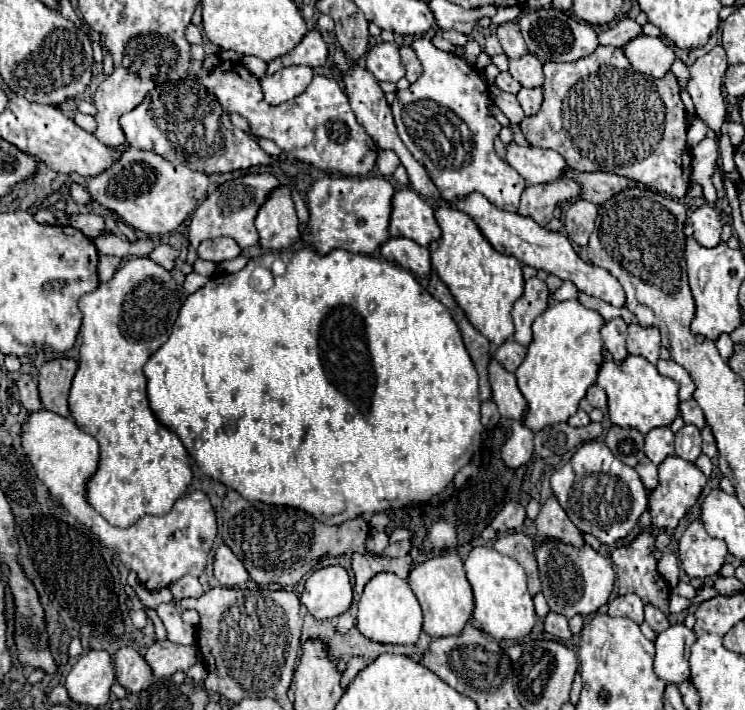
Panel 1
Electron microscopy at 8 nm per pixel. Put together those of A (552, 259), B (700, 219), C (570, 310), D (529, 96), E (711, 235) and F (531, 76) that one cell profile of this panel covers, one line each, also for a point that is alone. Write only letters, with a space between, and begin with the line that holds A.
A
B E
C
D
F

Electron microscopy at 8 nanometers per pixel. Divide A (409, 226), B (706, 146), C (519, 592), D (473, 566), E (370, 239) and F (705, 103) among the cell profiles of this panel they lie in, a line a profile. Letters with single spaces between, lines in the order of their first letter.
A
B
C D
E
F

